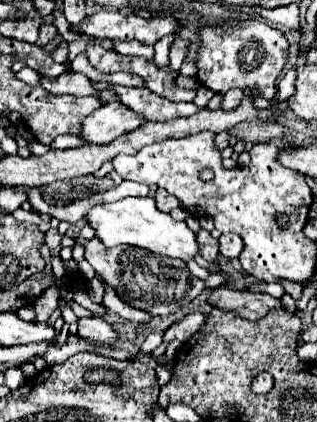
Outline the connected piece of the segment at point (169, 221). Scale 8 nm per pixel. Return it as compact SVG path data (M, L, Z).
M155 185L149 186L150 197L126 197L116 203L96 205L86 213L86 219L96 229L96 237L100 237L102 243L106 243L106 247L116 247L124 243L124 245L148 249L162 257L182 259L184 263L194 261L194 257L200 255L200 245L196 241L196 235L188 229L184 221L174 221L168 213L162 213L156 207L156 201L152 197L157 189Z

